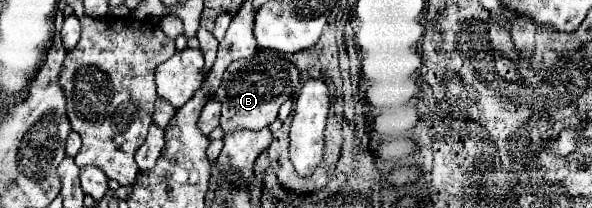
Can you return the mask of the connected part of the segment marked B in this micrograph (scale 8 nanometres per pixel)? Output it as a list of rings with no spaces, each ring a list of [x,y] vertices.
[[[260,49],[250,59],[234,61],[224,71],[220,89],[214,95],[222,103],[220,127],[224,129],[224,133],[234,133],[240,129],[258,131],[268,127],[278,117],[280,105],[288,97],[292,97],[296,85],[298,85],[298,69],[276,51]]]

